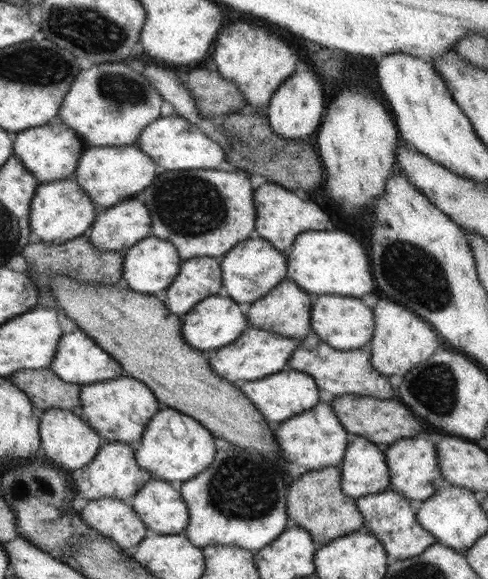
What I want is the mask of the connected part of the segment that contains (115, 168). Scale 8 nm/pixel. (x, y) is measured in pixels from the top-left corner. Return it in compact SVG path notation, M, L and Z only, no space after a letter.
M140 146L86 147L73 178L101 208L112 208L123 201L132 200L136 193L152 185L156 177L156 161Z

